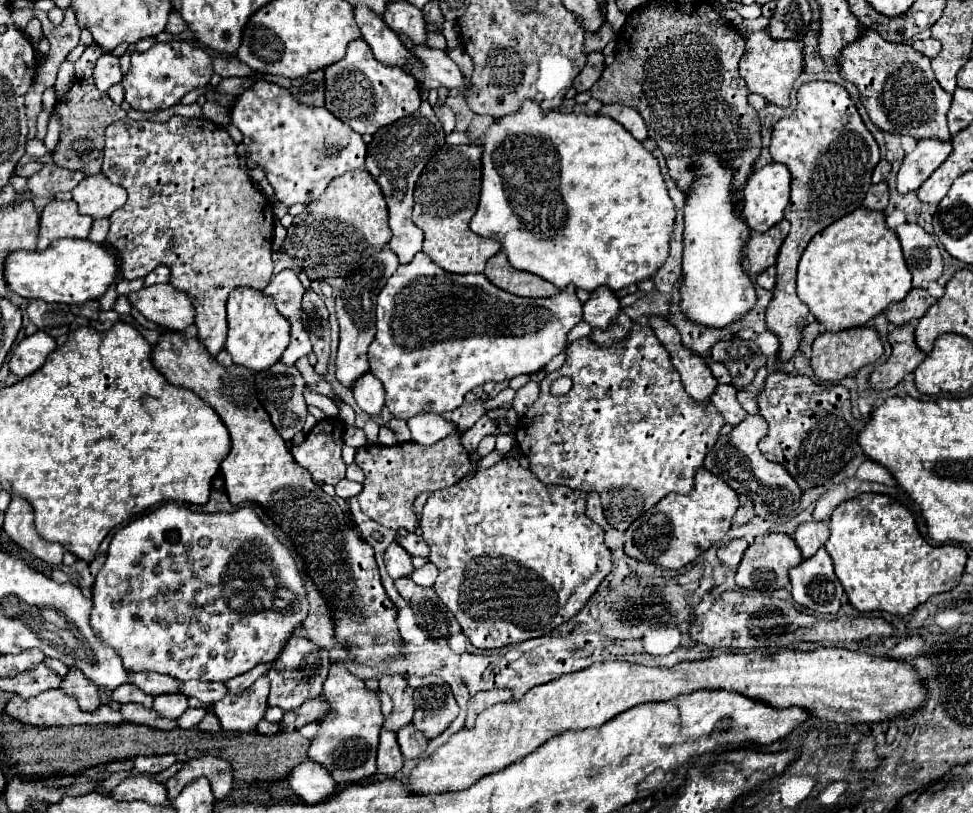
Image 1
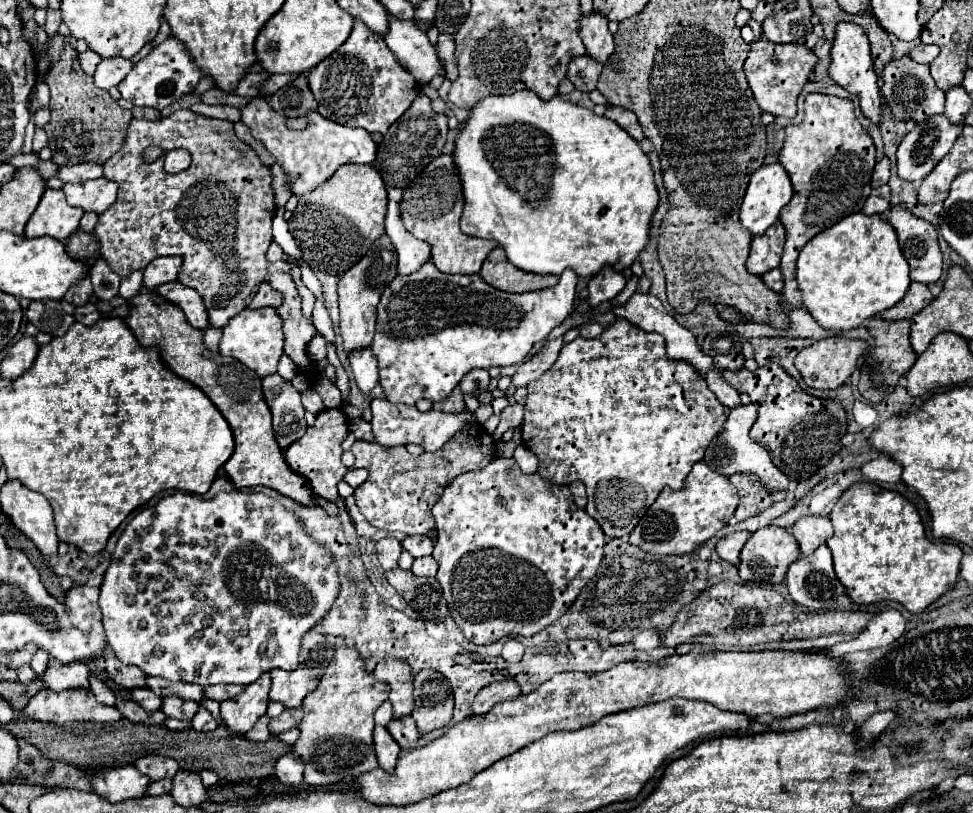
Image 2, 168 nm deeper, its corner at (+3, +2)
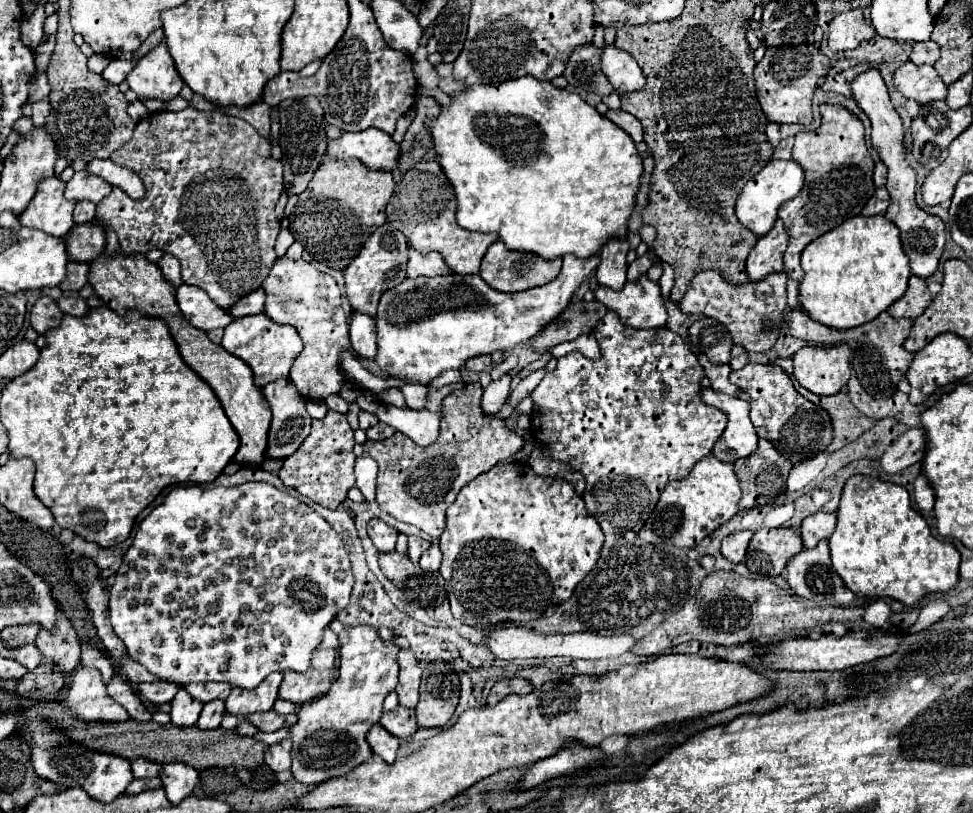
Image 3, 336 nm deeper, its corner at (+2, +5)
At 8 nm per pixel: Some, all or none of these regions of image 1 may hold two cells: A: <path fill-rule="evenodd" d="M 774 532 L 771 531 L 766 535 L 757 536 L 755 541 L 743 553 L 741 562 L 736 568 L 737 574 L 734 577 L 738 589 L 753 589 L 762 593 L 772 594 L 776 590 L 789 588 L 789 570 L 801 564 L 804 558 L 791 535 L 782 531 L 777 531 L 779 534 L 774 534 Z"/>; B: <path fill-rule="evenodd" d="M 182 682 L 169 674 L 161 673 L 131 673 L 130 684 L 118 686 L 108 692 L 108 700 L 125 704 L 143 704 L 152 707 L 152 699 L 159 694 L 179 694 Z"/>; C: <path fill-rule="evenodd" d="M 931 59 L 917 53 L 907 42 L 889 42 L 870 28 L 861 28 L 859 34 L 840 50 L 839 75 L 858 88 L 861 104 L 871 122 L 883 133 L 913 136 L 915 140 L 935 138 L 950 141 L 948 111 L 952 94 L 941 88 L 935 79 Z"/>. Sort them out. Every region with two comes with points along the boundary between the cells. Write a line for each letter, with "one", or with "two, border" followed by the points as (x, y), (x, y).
A: one
B: two, border (130, 683), (134, 683), (153, 697)
C: one

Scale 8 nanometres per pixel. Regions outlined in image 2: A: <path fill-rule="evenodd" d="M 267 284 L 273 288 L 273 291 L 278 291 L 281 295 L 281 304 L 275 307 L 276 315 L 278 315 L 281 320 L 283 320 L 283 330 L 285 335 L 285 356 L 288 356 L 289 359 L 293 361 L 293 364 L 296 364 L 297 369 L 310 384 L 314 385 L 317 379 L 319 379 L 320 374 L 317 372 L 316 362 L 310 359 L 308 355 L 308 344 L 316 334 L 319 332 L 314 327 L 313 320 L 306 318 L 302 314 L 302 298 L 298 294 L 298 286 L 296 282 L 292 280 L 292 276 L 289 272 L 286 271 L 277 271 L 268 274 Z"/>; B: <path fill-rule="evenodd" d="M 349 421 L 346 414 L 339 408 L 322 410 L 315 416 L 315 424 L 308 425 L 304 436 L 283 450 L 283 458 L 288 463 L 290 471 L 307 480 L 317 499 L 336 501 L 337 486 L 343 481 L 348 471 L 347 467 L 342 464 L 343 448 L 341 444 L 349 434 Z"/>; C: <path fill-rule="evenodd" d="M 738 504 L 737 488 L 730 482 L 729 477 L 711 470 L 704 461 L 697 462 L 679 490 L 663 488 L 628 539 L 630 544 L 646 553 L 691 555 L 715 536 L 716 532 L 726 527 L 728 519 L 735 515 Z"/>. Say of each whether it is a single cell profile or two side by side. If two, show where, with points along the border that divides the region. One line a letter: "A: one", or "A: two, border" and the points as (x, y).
A: one
B: one
C: one

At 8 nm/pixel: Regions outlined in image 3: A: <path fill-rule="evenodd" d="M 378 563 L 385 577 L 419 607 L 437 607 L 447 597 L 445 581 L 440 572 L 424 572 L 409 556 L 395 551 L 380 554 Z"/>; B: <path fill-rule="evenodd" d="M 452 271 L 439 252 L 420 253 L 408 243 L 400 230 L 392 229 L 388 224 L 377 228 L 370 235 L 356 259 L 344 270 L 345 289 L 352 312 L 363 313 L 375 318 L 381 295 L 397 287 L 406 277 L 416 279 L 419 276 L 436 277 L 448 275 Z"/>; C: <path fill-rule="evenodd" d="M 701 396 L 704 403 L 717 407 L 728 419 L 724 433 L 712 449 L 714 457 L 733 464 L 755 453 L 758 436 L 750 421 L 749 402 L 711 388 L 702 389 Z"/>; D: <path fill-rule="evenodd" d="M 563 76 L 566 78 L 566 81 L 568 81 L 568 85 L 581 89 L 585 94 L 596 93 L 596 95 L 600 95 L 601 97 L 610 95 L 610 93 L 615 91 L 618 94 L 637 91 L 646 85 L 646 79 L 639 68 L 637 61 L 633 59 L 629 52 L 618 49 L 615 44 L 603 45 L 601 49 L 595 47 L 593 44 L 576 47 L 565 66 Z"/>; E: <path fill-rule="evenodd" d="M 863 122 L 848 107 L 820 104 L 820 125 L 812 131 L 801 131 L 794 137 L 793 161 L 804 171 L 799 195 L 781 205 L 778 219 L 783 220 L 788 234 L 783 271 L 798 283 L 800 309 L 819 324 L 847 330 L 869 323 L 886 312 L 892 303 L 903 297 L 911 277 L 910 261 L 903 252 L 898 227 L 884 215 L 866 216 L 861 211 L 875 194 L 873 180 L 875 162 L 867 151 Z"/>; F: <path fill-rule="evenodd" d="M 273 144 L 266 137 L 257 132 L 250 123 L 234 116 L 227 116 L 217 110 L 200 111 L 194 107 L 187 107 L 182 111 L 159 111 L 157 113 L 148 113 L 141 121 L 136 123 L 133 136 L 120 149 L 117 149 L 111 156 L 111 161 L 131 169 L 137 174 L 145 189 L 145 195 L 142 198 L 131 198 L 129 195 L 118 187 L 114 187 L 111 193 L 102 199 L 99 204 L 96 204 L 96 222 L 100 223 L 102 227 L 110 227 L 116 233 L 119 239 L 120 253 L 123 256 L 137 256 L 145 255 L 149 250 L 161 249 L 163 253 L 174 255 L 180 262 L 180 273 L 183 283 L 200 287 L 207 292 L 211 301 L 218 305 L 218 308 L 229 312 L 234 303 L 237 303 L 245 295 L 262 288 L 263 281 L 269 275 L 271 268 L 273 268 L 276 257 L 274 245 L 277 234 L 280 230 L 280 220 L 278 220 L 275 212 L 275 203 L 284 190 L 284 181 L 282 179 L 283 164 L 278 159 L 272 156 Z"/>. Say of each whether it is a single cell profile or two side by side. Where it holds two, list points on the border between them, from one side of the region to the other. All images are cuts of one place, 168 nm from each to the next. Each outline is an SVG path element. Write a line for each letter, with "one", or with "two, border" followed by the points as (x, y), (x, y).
A: one
B: two, border (410, 246), (407, 249), (407, 260), (405, 263), (405, 273), (407, 276)
C: one
D: two, border (600, 49), (600, 69), (615, 90)
E: two, border (860, 214), (820, 234), (802, 249), (799, 264), (803, 275), (798, 283)
F: one

